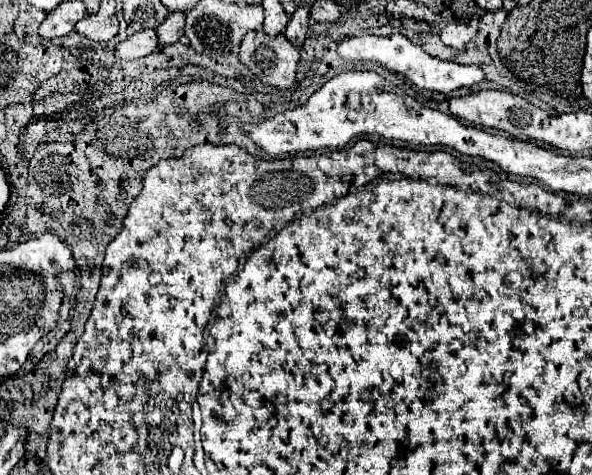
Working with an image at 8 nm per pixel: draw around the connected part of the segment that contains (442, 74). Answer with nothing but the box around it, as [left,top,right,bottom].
[338,34,484,94]

